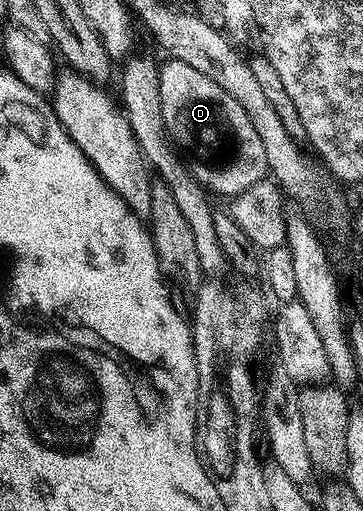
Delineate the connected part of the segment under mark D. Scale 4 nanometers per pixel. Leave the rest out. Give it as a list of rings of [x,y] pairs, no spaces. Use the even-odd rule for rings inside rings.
[[[169,58],[164,62],[168,63],[159,64],[162,117],[173,143],[188,147],[197,143],[204,150],[204,159],[190,163],[196,180],[213,196],[231,197],[265,178],[269,174],[266,152],[254,125],[250,125],[250,117],[246,117],[246,109],[222,85],[210,81],[186,61]]]

